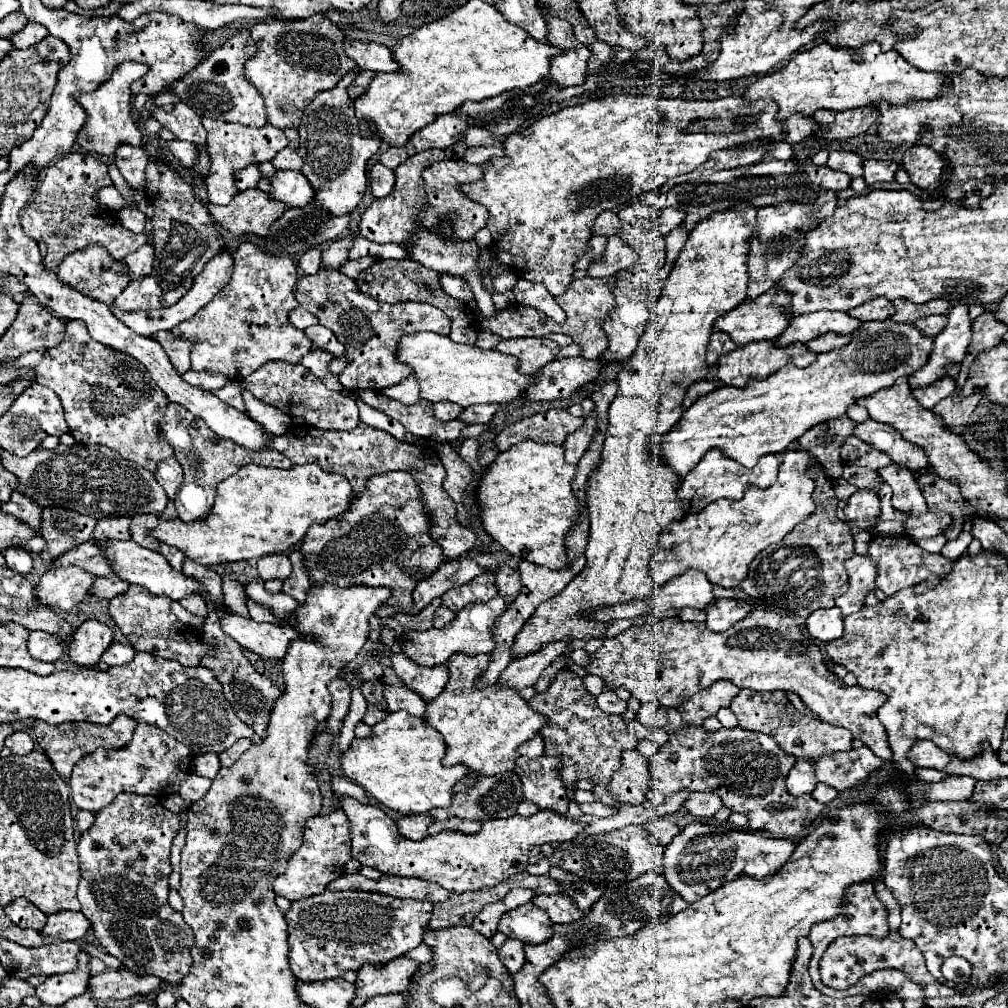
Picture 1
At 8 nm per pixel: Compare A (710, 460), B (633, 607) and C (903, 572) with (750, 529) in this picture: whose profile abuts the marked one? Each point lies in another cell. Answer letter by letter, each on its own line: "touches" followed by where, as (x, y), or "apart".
A: touches (743, 494)
B: touches (686, 571)
C: apart

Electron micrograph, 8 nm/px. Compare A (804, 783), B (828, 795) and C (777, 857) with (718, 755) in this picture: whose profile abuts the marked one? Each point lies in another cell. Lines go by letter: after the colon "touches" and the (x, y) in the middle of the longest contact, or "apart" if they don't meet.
A: touches (786, 785)
B: touches (816, 799)
C: touches (782, 837)

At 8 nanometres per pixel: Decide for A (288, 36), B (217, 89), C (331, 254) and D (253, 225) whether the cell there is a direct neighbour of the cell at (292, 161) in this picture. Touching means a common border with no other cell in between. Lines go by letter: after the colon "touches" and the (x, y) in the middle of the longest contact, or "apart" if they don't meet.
A: touches (290, 127)
B: apart
C: apart
D: apart

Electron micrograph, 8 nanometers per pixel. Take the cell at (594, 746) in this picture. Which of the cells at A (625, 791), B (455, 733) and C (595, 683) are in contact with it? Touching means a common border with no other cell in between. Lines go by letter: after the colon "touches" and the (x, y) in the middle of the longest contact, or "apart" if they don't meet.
A: touches (613, 774)
B: touches (539, 711)
C: touches (585, 688)

